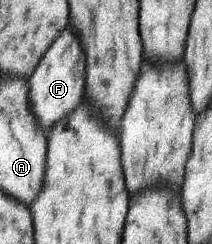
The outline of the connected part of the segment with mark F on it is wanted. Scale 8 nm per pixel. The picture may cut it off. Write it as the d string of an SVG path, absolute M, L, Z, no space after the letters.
M69 26L53 42L37 66L35 73L28 79L31 86L32 113L44 127L46 135L59 119L62 120L73 113L85 101L88 63L83 49L76 30Z

